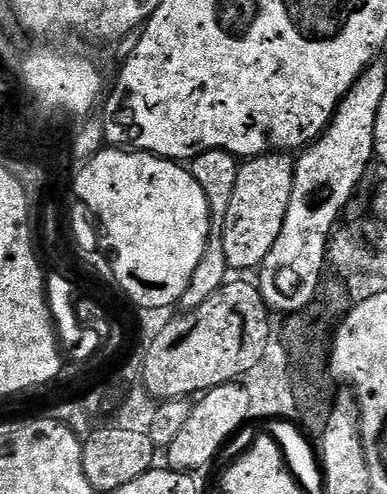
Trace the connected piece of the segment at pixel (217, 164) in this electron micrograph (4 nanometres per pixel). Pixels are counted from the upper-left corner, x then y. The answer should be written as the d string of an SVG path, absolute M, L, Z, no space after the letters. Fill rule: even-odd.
M221 149L200 153L190 161L190 172L198 187L202 187L202 195L206 195L208 200L208 211L212 214L210 231L208 232L208 246L198 263L197 270L190 279L188 290L179 299L181 306L185 305L185 310L194 311L214 291L218 291L229 280L230 270L226 263L226 247L222 247L222 235L226 235L226 211L230 211L230 199L234 199L234 183L238 183L238 171L241 162L233 153L227 153Z

